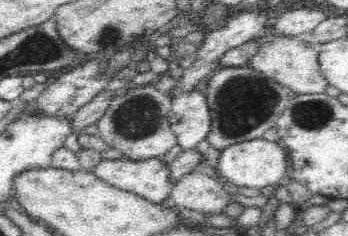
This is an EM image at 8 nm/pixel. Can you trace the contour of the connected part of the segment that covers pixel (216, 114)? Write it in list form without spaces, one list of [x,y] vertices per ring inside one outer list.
[[[251,66],[224,67],[214,72],[206,86],[205,97],[211,114],[211,128],[207,135],[210,147],[221,152],[234,144],[263,138],[264,133],[277,126],[290,99],[296,96],[289,88],[268,78]]]

